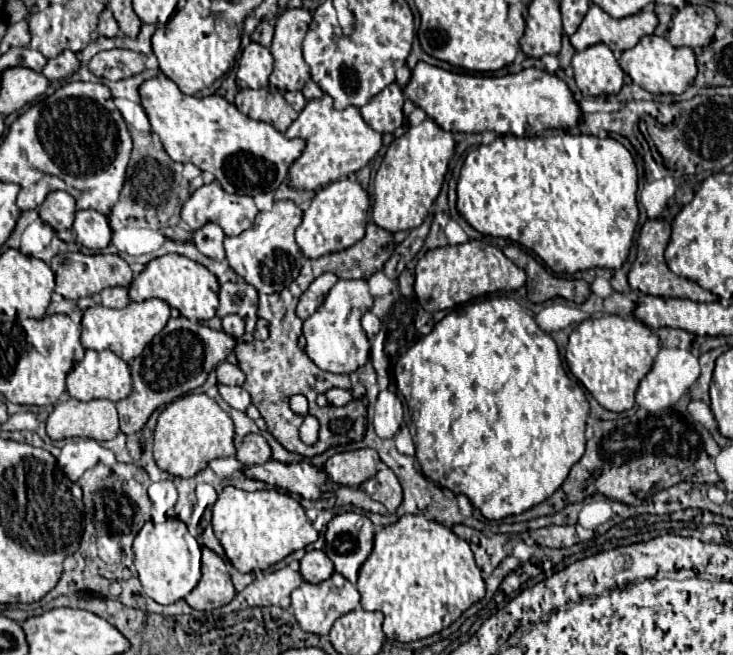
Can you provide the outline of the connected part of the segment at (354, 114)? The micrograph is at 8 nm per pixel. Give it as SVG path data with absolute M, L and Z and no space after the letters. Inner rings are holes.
M330 95L308 101L298 119L284 133L284 137L298 137L306 141L302 155L290 165L288 177L288 187L300 191L316 191L330 181L348 177L348 173L362 169L382 147L382 135L364 123L360 111L356 107L336 111Z

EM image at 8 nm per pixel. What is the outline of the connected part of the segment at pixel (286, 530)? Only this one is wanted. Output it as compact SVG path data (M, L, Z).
M224 487L212 507L212 527L216 539L224 547L226 557L240 573L250 573L254 569L264 571L292 551L304 549L318 539L318 533L312 527L312 521L306 517L304 507L294 497L278 489L248 493L236 487Z

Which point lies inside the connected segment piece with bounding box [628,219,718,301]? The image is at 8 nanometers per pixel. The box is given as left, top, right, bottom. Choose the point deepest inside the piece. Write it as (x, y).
(649, 274)

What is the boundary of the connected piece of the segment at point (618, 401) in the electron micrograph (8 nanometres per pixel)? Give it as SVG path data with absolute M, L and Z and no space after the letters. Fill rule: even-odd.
M598 315L584 319L572 331L566 349L566 365L604 409L620 413L634 407L638 383L650 371L658 351L658 335L644 323L618 315Z

